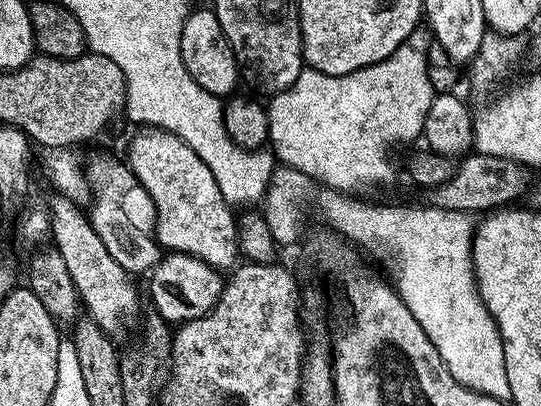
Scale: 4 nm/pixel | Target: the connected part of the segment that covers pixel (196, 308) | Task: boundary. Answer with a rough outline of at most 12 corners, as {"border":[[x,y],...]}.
{"border":[[183,252],[148,277],[152,311],[169,326],[206,316],[222,273]]}

